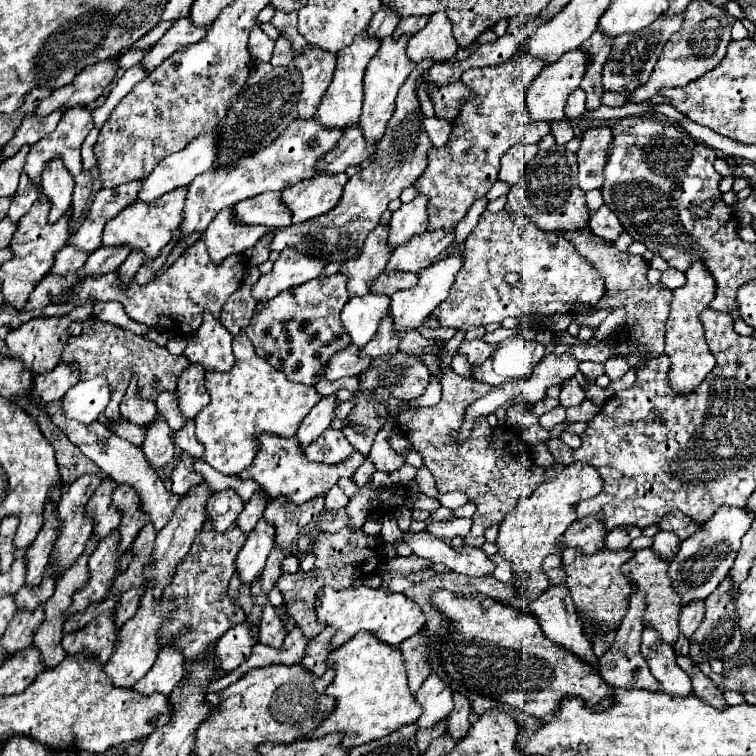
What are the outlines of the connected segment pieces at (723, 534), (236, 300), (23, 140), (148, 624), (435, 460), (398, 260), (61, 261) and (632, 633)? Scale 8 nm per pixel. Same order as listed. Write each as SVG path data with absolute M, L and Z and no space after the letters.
M720 506L718 512L706 524L702 524L696 534L692 534L688 540L682 542L680 552L676 554L668 570L674 590L682 596L682 604L688 604L692 600L704 600L718 588L718 584L728 576L732 560L740 550L740 540L748 532L750 524L752 524L752 510L748 506L744 508Z
M242 284L224 304L222 314L220 314L220 322L228 328L228 332L232 336L238 336L250 324L254 308L256 308L256 298L252 298L252 286Z
M58 108L56 112L52 112L52 114L48 114L48 116L26 116L26 118L22 120L22 126L16 130L14 138L4 146L2 156L4 156L4 158L10 158L10 156L14 156L24 144L30 144L30 146L32 146L32 144L36 144L40 138L44 138L46 134L50 134L50 132L56 128L56 124L60 122L64 110L66 110L66 108Z
M152 588L144 592L136 616L132 616L132 620L128 620L128 624L124 624L124 628L120 628L116 650L114 650L112 658L106 662L106 674L112 678L112 682L116 686L132 688L152 668L152 664L160 652L158 630L160 630L160 624L164 624L164 616L168 616L168 612L172 612L172 600L164 600L164 596L156 600L152 596Z
M424 354L418 356L418 360L428 366L432 378L440 378L442 400L432 408L402 410L408 402L400 398L390 398L386 400L386 408L390 416L398 414L398 430L408 438L414 450L420 452L426 468L436 478L438 492L460 490L476 504L476 512L472 516L472 530L464 536L464 544L480 548L484 544L484 530L490 524L500 524L502 518L510 512L510 508L502 506L514 506L520 496L530 496L530 492L544 480L546 470L554 464L538 466L532 450L517 432L504 426L490 426L486 420L476 420L476 428L472 428L472 436L468 436L468 440L462 443L453 442L450 432L460 428L464 420L464 408L468 408L472 400L484 396L484 392L488 392L488 388L492 386L474 378L464 378L456 374L450 366L442 368L442 358L436 354Z
M426 230L420 236L412 236L404 248L396 248L392 258L388 260L386 272L404 270L418 272L420 268L430 266L442 252L450 248L454 240L454 232L432 232Z
M64 244L60 248L60 252L56 252L56 262L54 262L50 274L76 272L86 264L88 256L90 256L88 252L80 252L78 248L72 248L72 244Z
M636 590L628 598L628 612L626 612L624 620L620 622L620 628L616 632L614 642L598 658L600 674L612 688L646 688L646 690L658 690L660 688L658 680L652 676L652 672L650 672L650 668L648 668L648 664L646 664L646 660L640 652L640 636L642 636L642 630L644 630L642 614L644 614L644 592Z

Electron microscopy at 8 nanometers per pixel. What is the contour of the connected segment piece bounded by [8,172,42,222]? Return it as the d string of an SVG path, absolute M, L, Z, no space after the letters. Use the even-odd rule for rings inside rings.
M22 172L18 192L16 192L14 202L12 202L10 210L8 210L8 218L12 222L18 222L40 196L42 196L42 190L40 188L32 188L32 180L28 180L28 174Z

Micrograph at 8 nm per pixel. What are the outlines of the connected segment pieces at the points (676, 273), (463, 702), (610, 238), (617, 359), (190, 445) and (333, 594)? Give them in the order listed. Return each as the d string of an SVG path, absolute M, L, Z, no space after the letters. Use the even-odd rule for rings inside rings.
M668 268L662 276L660 276L660 284L664 286L664 288L676 288L676 286L682 286L684 284L684 274L680 272L680 270L676 270L676 268Z
M454 692L454 710L448 716L448 730L446 732L450 732L454 738L466 736L466 732L470 728L470 714L472 714L472 708L470 708L468 696Z
M602 206L600 210L596 210L592 214L588 226L590 226L590 232L594 236L598 236L598 238L602 238L606 242L614 242L620 236L620 232L624 230L620 220L616 218L616 214L608 206Z
M612 356L605 362L605 374L611 381L622 377L629 369L627 361L621 356Z
M192 418L186 420L184 428L172 432L172 440L174 440L174 444L176 444L182 452L188 452L188 454L194 456L194 458L200 458L200 456L204 454L204 446L198 442L198 438L196 438L196 434L194 434L194 420L192 420Z
M324 586L316 600L316 612L322 622L338 630L336 636L332 638L334 648L340 648L342 644L346 644L360 630L372 632L382 642L398 646L406 638L418 634L426 622L420 606L412 602L410 598L406 598L404 594L390 592L386 588L368 588L368 586L346 588L346 590L334 590L330 586Z

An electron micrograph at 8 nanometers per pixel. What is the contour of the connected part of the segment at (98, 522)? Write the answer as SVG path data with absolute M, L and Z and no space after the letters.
M106 476L106 480L98 486L94 496L88 502L88 512L94 518L94 534L102 540L108 536L118 524L120 524L120 512L112 508L112 492L118 488L118 484Z

